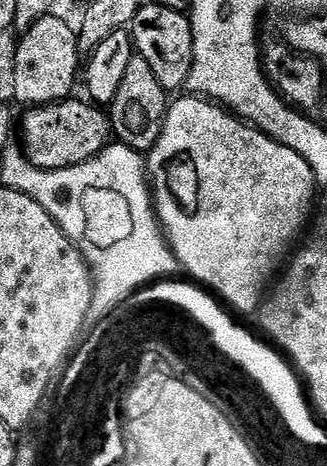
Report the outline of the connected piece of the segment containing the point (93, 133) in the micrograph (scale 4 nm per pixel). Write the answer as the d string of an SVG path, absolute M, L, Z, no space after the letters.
M71 97L59 103L44 103L25 112L20 146L30 163L45 171L75 167L88 162L107 147L112 139L109 114L93 102L85 102Z

